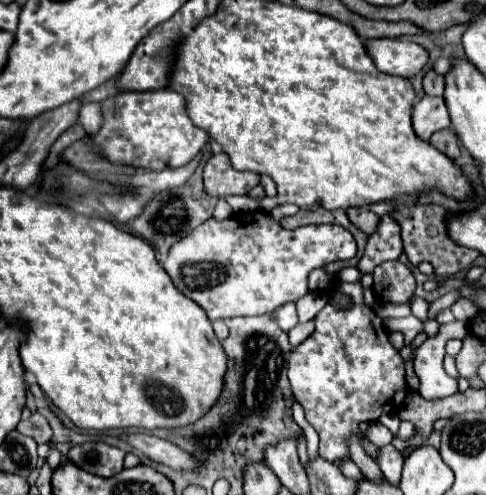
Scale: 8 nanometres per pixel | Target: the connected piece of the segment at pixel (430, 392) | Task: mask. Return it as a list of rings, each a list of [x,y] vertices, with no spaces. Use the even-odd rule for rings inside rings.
[[[450,322],[450,324],[442,324],[438,336],[428,338],[418,350],[416,350],[416,360],[414,360],[414,372],[420,378],[420,386],[418,386],[418,394],[434,400],[434,398],[446,398],[458,392],[458,382],[454,378],[450,378],[444,368],[442,368],[442,360],[444,360],[444,344],[450,338],[464,338],[470,330],[468,330],[468,322]]]

